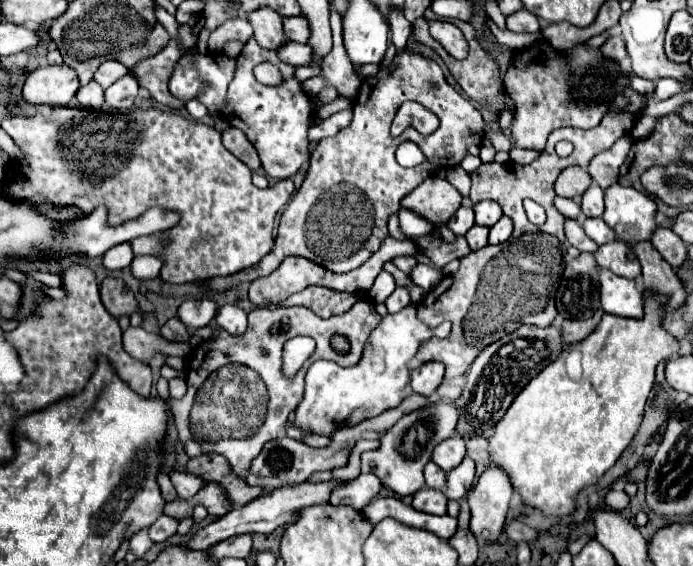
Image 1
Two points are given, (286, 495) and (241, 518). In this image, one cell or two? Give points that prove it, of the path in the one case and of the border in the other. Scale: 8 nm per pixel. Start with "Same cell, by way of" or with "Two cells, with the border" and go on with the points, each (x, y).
Same cell, by way of (264, 510)

